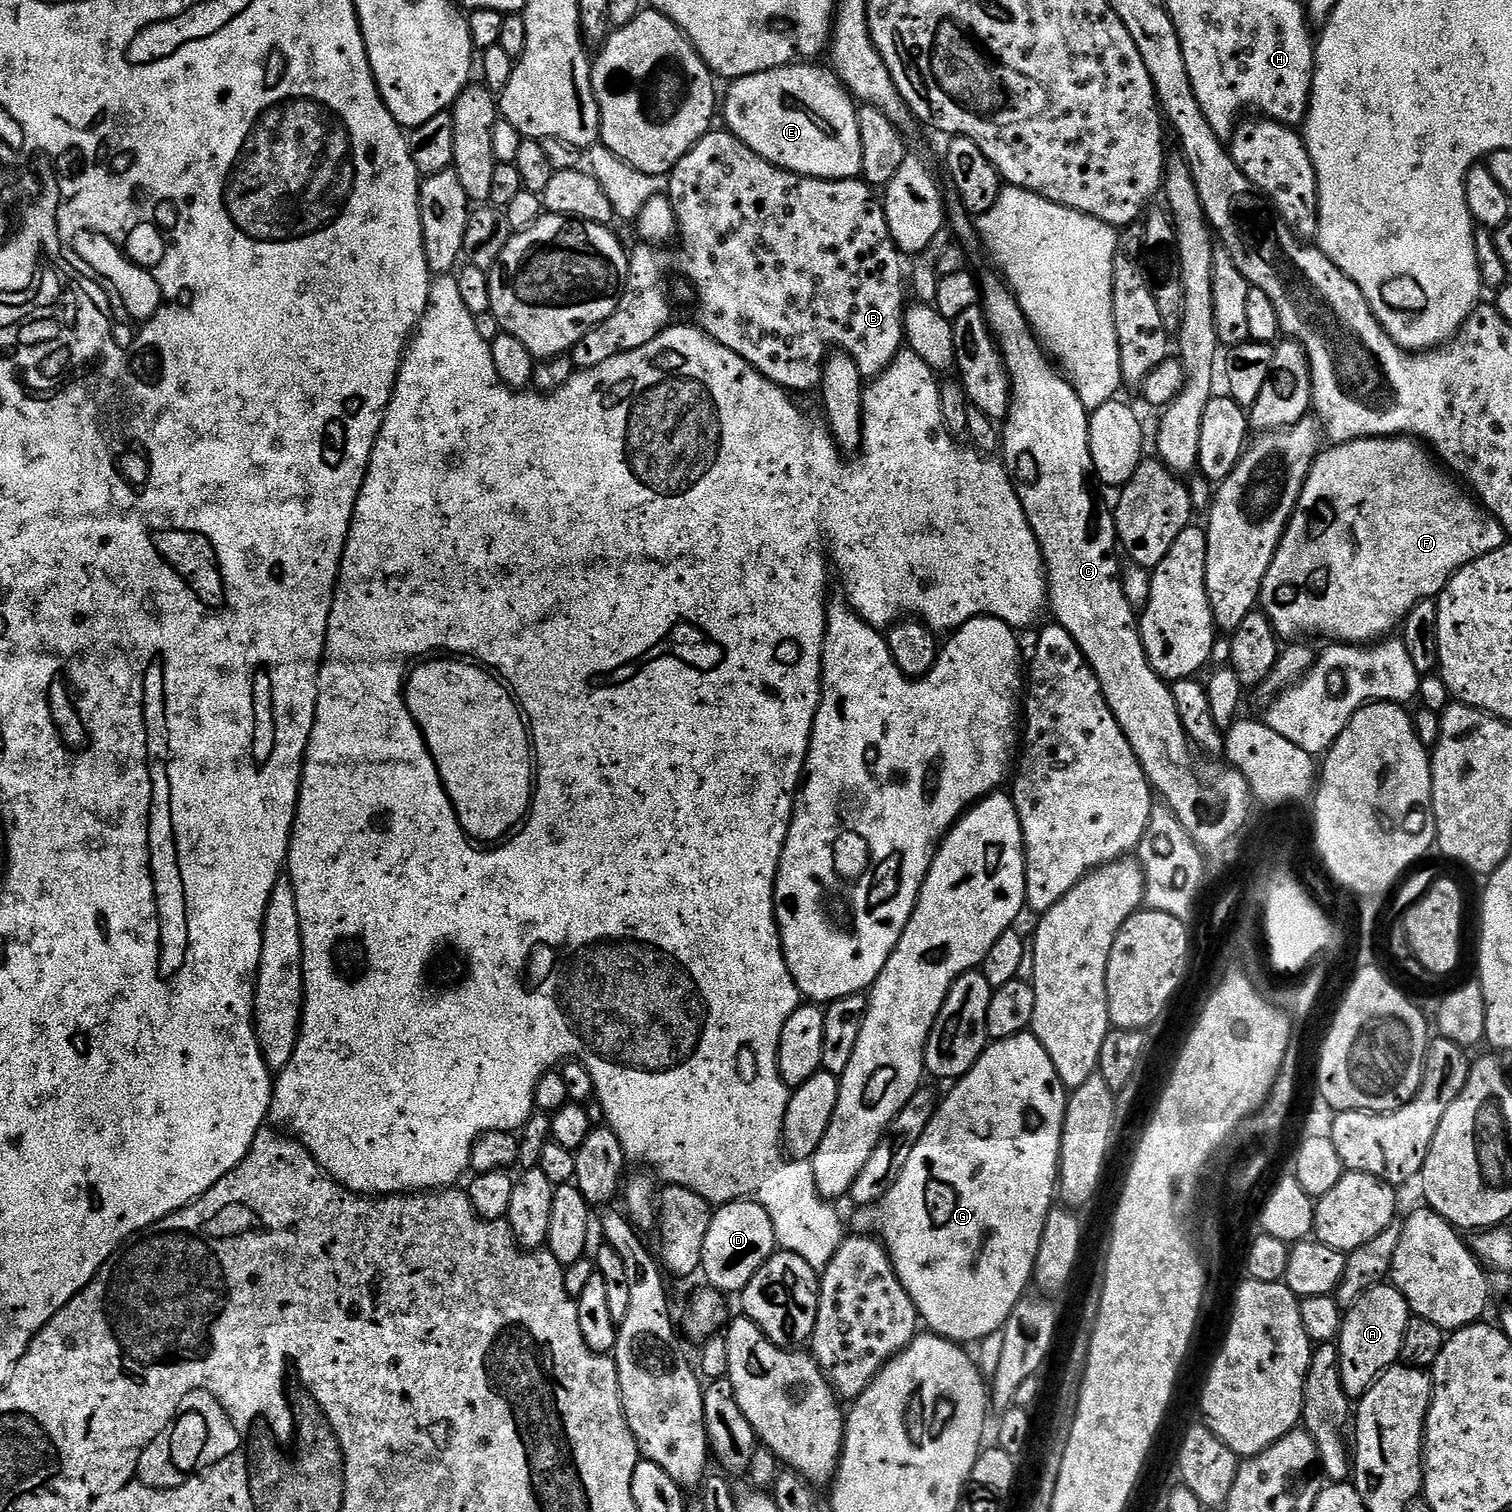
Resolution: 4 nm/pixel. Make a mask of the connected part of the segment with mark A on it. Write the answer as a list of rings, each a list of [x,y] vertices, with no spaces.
[[[1391,1283],[1375,1284],[1353,1308],[1344,1312],[1344,1325],[1340,1327],[1338,1347],[1340,1350],[1340,1373],[1342,1386],[1349,1401],[1359,1401],[1360,1397],[1372,1389],[1387,1368],[1393,1367],[1400,1359],[1402,1338],[1410,1319],[1410,1309],[1406,1298]]]

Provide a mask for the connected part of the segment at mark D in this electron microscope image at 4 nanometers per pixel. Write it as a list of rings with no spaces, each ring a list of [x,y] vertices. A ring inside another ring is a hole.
[[[735,1200],[729,1204],[719,1205],[712,1213],[710,1230],[706,1230],[706,1242],[702,1242],[702,1276],[707,1283],[715,1288],[717,1292],[725,1294],[743,1293],[745,1286],[762,1270],[762,1266],[777,1251],[776,1235],[774,1234],[774,1222],[770,1222],[770,1214],[758,1202],[753,1200]]]

